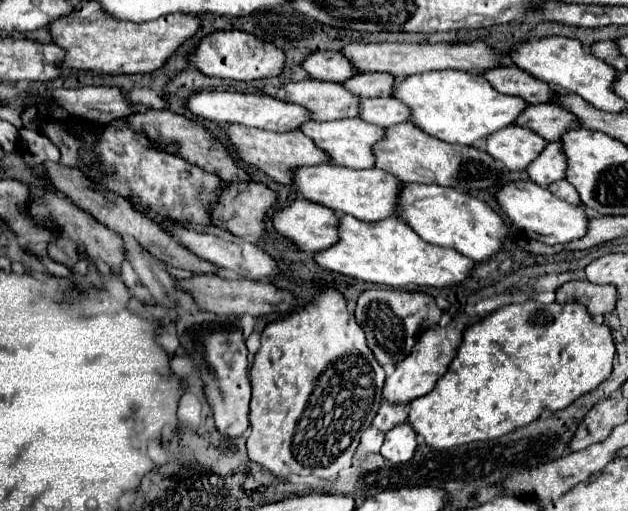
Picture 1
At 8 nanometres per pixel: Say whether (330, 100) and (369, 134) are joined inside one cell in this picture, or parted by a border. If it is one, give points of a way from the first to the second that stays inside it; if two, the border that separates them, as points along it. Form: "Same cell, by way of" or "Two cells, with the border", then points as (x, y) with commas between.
Two cells, with the border (312, 119), (314, 121), (319, 122), (330, 122), (341, 121), (342, 119), (349, 118), (360, 118)

